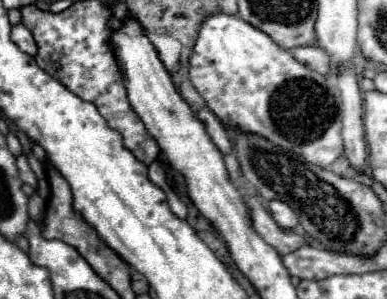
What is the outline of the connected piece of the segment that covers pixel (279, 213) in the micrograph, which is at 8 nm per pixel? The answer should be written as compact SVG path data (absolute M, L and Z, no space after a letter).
M271 200L271 202L269 202L269 212L271 212L273 220L275 220L281 228L285 228L285 230L291 230L291 228L295 228L295 226L299 224L297 214L295 214L295 212L289 208L289 204L285 204L283 200Z

